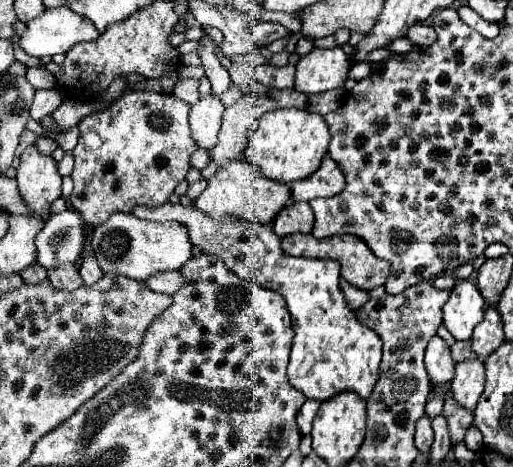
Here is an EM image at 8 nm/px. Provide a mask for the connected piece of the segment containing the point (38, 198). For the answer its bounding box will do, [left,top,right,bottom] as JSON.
[16,145,62,221]

